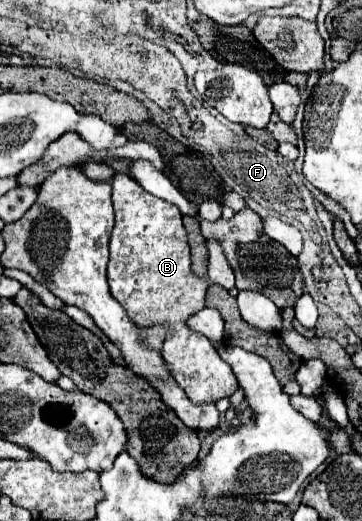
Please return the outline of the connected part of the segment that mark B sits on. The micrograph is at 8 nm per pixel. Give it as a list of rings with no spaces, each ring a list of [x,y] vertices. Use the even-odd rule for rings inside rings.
[[[142,189],[128,195],[130,197],[114,199],[116,225],[110,237],[108,261],[108,285],[112,297],[124,305],[130,319],[138,327],[162,325],[166,329],[162,357],[170,365],[178,385],[194,403],[230,397],[238,389],[238,381],[230,365],[220,359],[218,351],[204,335],[192,331],[186,325],[186,321],[204,307],[210,283],[220,283],[224,289],[234,287],[234,273],[226,263],[222,247],[214,239],[206,241],[211,252],[210,267],[206,277],[198,277],[190,269],[188,241],[178,207]]]

